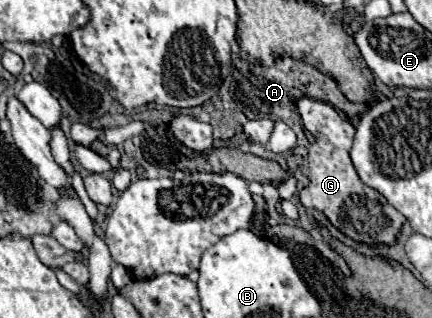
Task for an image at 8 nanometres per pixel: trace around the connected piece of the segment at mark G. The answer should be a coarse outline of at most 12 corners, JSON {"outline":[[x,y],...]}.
{"outline":[[302,97],[316,141],[304,207],[346,237],[394,245],[406,223],[350,161],[354,127]]}

